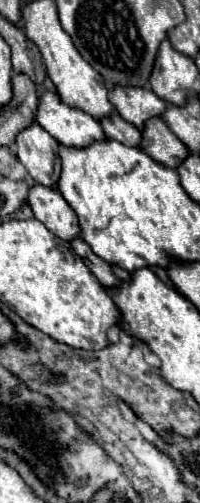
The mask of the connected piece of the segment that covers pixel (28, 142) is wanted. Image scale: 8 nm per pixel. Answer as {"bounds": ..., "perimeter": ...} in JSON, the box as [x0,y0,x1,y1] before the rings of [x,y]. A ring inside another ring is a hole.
{"bounds":[17,122,61,188],"perimeter":[[[37,122],[17,134],[17,158],[27,168],[29,178],[55,188],[61,160],[57,156],[57,140],[49,136]]]}

